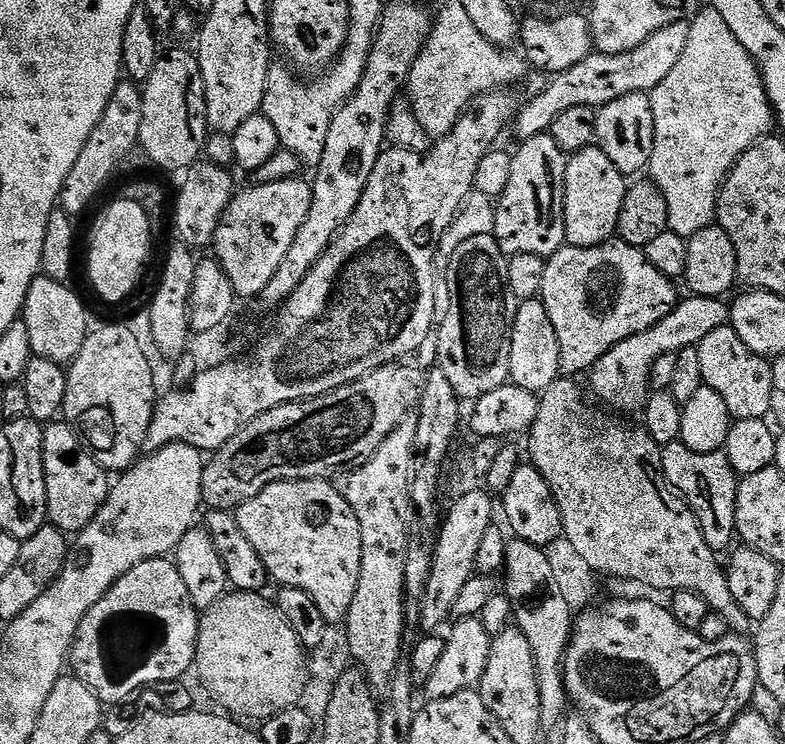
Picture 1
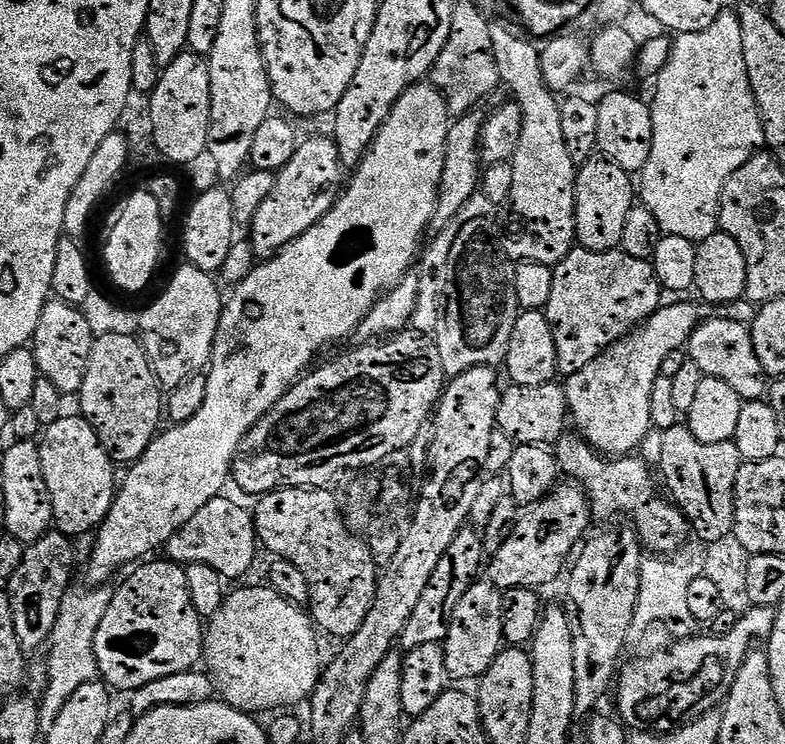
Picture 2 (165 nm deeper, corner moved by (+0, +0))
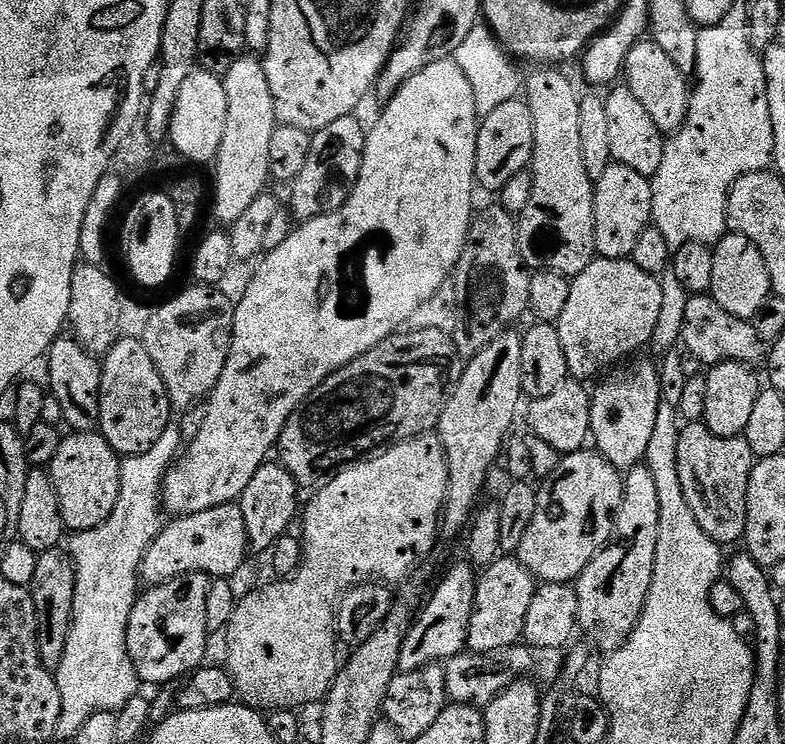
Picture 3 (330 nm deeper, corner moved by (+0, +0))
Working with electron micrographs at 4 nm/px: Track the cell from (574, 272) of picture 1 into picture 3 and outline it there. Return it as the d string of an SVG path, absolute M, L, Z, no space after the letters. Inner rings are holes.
M593 259L586 270L578 273L568 286L568 297L561 314L554 321L562 350L568 363L568 371L573 377L592 376L599 368L607 369L615 365L622 356L636 352L656 332L656 323L660 320L660 307L664 304L664 292L655 275L642 271L631 259L605 260Z

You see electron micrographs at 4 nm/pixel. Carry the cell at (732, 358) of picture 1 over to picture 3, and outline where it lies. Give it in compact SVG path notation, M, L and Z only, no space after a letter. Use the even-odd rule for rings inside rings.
M689 295L684 304L684 325L680 328L680 336L684 339L687 355L701 360L705 366L736 363L747 366L754 365L756 359L761 359L762 341L753 331L753 325L738 316L726 314L722 306L712 299L711 295Z

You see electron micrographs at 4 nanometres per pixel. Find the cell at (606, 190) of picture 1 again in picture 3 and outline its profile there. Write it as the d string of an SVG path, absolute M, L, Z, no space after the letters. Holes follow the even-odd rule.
M615 162L609 163L608 168L600 176L595 177L594 191L592 193L592 246L597 257L605 260L623 260L631 257L634 246L638 242L638 238L643 234L645 228L649 227L652 218L652 185L649 177L638 174L634 170L630 170L625 164Z

